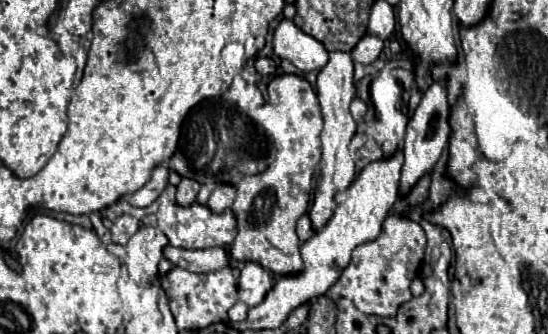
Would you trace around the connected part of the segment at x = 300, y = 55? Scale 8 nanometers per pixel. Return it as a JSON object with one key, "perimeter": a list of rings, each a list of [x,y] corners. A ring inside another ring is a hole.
{"perimeter":[[[283,18],[275,28],[273,50],[277,58],[293,62],[303,74],[323,68],[329,60],[329,52],[325,50],[325,46],[299,30],[293,20],[287,18]]]}

